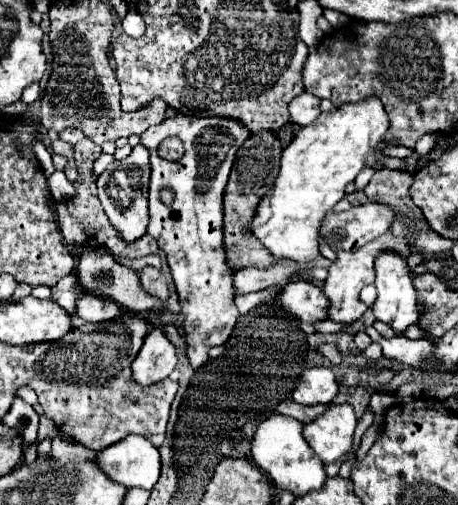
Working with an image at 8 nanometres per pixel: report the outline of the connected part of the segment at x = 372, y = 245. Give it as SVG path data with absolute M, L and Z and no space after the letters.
M383 234L379 236L377 240L361 246L359 250L355 252L345 252L345 250L337 250L337 260L333 262L333 266L329 268L329 276L325 280L325 284L321 286L323 288L323 294L327 296L329 300L329 306L327 306L327 316L333 320L333 322L341 322L341 324L349 324L349 322L355 322L361 318L361 314L367 310L367 306L359 300L359 292L363 286L367 284L373 284L375 280L375 272L373 272L373 262L375 262L375 256L379 250L395 250L399 252L401 256L409 256L411 254L411 248L409 244L405 242L405 238L395 238L391 234Z

